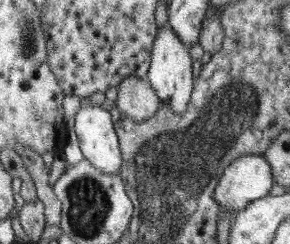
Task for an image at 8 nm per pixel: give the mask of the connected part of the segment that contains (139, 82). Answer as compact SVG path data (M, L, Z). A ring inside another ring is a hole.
M136 75L123 78L117 86L115 104L124 117L145 121L161 108L162 102L147 77Z

